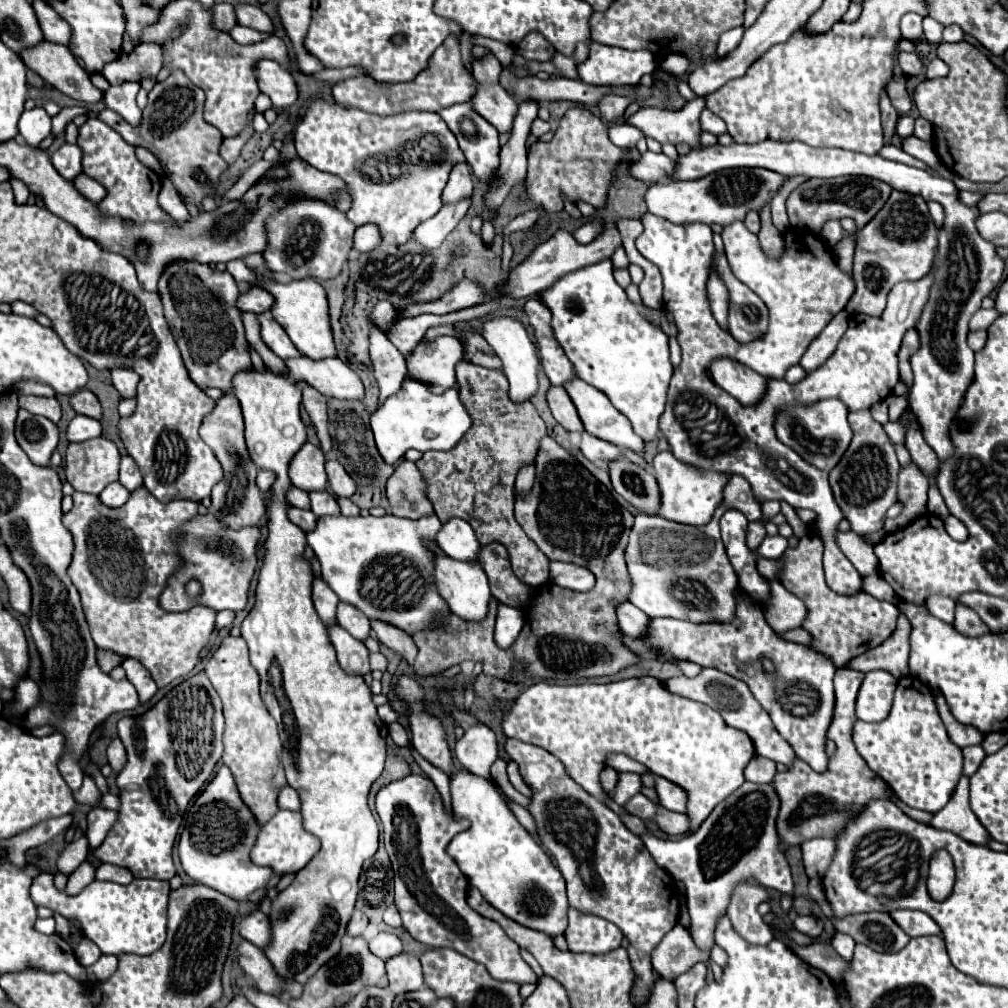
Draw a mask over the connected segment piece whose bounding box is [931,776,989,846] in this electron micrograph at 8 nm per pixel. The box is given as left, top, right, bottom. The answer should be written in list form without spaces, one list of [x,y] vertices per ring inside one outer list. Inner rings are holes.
[[[963,776],[959,780],[951,800],[947,802],[947,806],[943,810],[939,810],[933,816],[931,826],[939,828],[939,830],[955,832],[957,836],[961,836],[973,844],[981,844],[981,846],[987,844],[989,834],[981,826],[981,822],[975,818],[975,814],[971,812],[971,806],[969,806],[969,778]]]

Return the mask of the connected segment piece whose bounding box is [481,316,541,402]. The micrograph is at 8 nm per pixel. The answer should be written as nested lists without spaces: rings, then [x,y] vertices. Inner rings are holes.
[[[511,316],[487,318],[483,322],[481,336],[489,342],[489,346],[495,350],[495,354],[503,362],[503,374],[507,376],[507,382],[509,382],[509,398],[513,402],[527,402],[531,394],[537,392],[537,372],[541,364],[537,358],[537,346],[529,338],[525,326],[517,318],[511,318]]]

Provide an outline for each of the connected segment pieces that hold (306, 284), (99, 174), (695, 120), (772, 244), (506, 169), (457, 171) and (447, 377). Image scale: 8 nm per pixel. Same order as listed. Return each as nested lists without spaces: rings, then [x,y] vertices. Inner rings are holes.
[[[241,260],[227,262],[227,272],[231,272],[231,276],[235,278],[237,284],[245,282],[245,284],[251,284],[251,286],[261,286],[263,290],[267,290],[273,296],[275,302],[271,306],[271,314],[281,324],[281,328],[287,332],[287,336],[291,338],[291,342],[295,344],[295,348],[303,356],[309,356],[313,360],[335,356],[335,342],[333,342],[331,326],[329,326],[327,296],[325,296],[323,286],[317,280],[305,278],[305,280],[291,280],[291,282],[283,284],[283,282],[279,282],[275,278],[259,278]]]
[[[89,118],[79,128],[77,144],[83,150],[83,172],[107,188],[107,198],[99,202],[99,210],[103,210],[109,216],[131,218],[135,222],[171,220],[157,206],[157,194],[161,190],[161,176],[137,160],[135,148],[127,144],[119,132],[115,132],[111,126],[107,126],[99,118]]]
[[[695,98],[683,110],[671,112],[663,108],[641,108],[631,114],[625,124],[641,130],[643,136],[655,138],[665,144],[687,142],[691,148],[699,148],[699,114],[705,108],[705,98]]]
[[[771,204],[763,206],[763,210],[759,210],[759,214],[761,214],[759,242],[761,242],[763,250],[775,258],[775,256],[779,256],[779,254],[783,252],[783,236],[781,236],[781,232],[773,226],[773,222],[771,222]]]
[[[519,102],[519,110],[513,122],[511,138],[501,148],[501,166],[499,166],[499,178],[501,186],[489,188],[487,194],[487,206],[499,206],[515,188],[525,180],[527,174],[527,136],[531,134],[531,122],[537,118],[539,102]]]
[[[467,162],[455,164],[451,174],[449,174],[449,182],[443,190],[443,202],[457,202],[465,196],[469,196],[473,190],[473,180],[471,180],[471,168],[467,166]]]
[[[439,336],[433,340],[421,340],[411,354],[405,356],[407,376],[429,382],[431,390],[441,394],[455,386],[455,364],[463,360],[463,346],[457,338]]]

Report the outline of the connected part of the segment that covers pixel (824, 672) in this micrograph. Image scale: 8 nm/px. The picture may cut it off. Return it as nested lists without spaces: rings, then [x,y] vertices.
[[[737,590],[733,596],[737,600],[737,614],[733,622],[691,624],[673,618],[651,618],[643,638],[631,638],[623,634],[623,630],[617,632],[617,638],[639,656],[643,652],[651,652],[667,662],[689,660],[703,668],[709,666],[743,680],[763,710],[767,710],[777,732],[789,742],[795,754],[815,772],[823,772],[827,768],[825,740],[833,718],[833,676],[837,668],[831,664],[831,660],[815,654],[807,646],[779,638],[765,622],[761,606],[751,602],[747,594]]]

